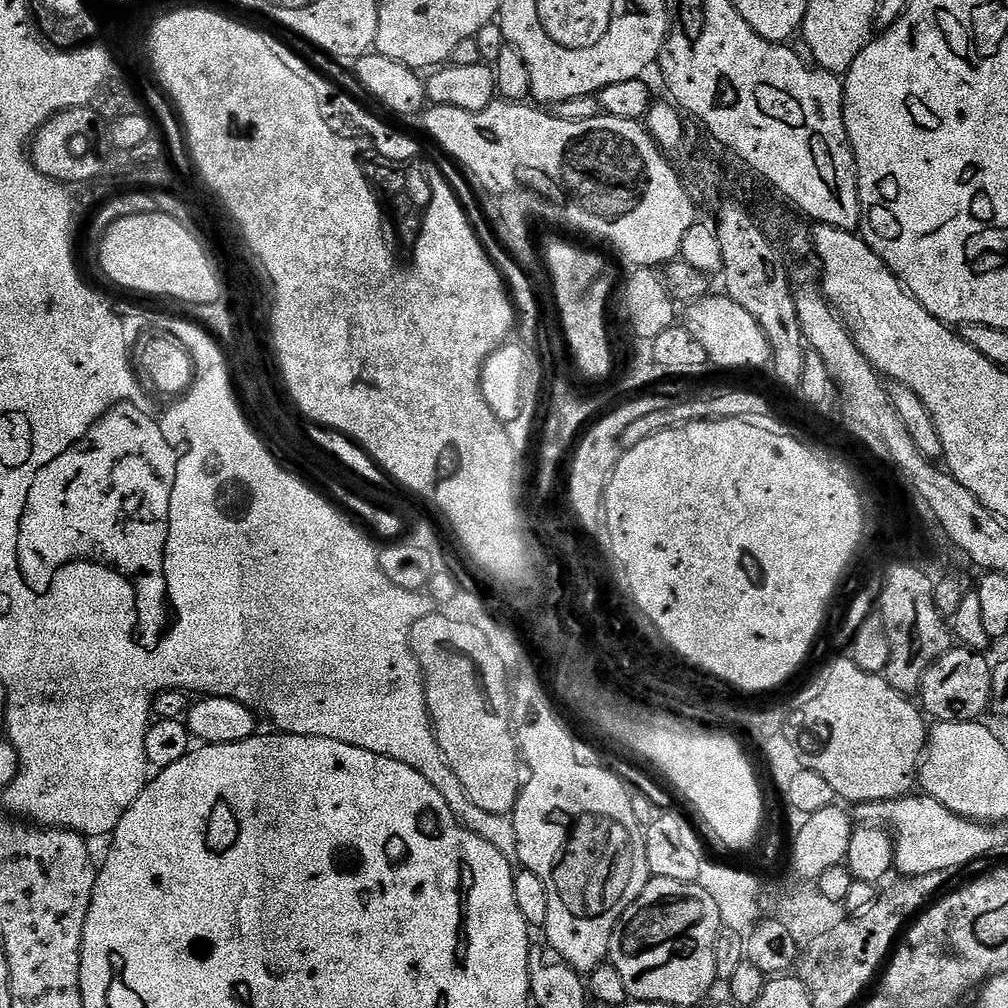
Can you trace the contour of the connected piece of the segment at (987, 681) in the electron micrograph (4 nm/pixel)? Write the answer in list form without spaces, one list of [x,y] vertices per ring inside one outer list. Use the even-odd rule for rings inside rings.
[[[953,646],[930,665],[920,683],[918,700],[921,700],[919,703],[923,711],[933,721],[941,724],[946,722],[970,724],[979,721],[984,711],[986,713],[989,711],[992,702],[993,665],[988,664],[986,657],[987,655],[973,652],[971,648]]]

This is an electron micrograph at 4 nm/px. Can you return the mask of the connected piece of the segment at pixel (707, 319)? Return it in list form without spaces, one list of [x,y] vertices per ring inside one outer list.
[[[709,294],[698,302],[687,305],[686,327],[706,350],[709,361],[720,368],[765,368],[772,359],[771,342],[767,340],[762,326],[754,320],[749,311],[732,301],[727,294]]]

